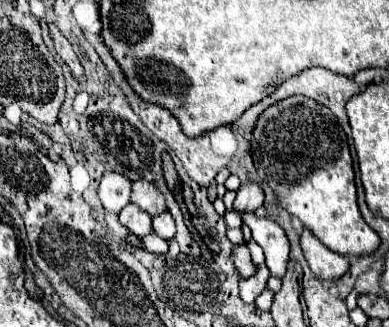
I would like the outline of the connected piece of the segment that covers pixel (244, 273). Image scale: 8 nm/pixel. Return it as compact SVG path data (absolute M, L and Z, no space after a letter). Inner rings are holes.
M239 244L233 248L231 252L231 260L237 268L237 272L241 274L241 278L249 278L251 274L255 274L255 266L251 262L251 256L249 256L249 248L245 244Z

